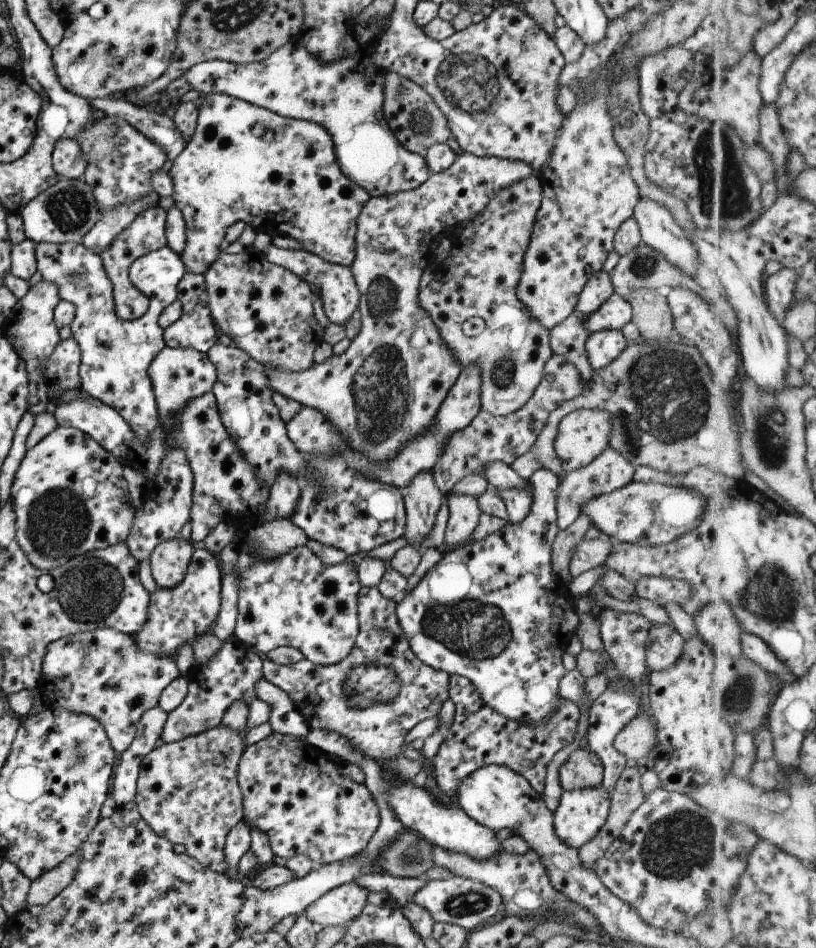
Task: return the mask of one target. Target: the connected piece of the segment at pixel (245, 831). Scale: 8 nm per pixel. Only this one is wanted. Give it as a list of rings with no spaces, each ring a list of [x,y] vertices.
[[[238,821],[236,826],[230,829],[225,844],[225,859],[229,879],[236,879],[240,859],[250,850],[251,828],[244,822]]]

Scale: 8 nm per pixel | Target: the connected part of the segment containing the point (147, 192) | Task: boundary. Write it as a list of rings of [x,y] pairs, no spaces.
[[[97,118],[92,125],[85,126],[77,136],[82,156],[87,165],[82,180],[92,189],[98,208],[111,211],[119,206],[132,205],[145,197],[145,206],[158,206],[160,196],[152,188],[152,175],[168,166],[166,153],[129,122],[121,118]]]

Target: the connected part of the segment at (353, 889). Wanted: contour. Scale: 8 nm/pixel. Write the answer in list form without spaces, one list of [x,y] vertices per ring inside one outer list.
[[[356,881],[334,887],[316,902],[313,902],[304,914],[317,928],[346,925],[353,922],[366,906],[366,897],[370,891]]]

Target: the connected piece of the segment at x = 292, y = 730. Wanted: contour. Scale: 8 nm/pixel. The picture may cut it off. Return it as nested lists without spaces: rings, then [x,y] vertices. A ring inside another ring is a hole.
[[[262,676],[256,681],[254,692],[258,699],[271,706],[268,722],[274,733],[307,738],[310,726],[284,690]]]

